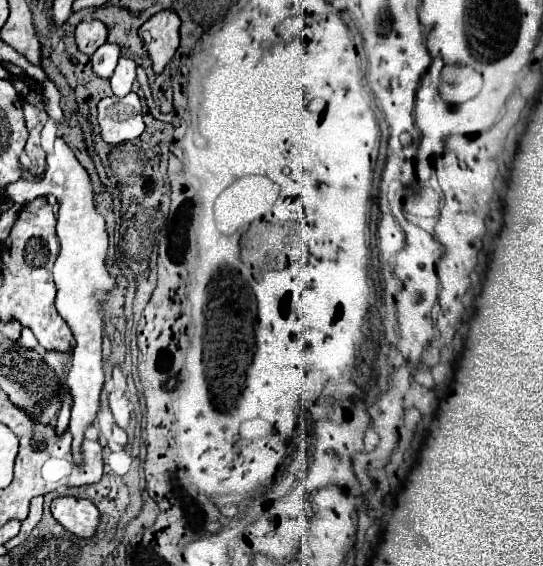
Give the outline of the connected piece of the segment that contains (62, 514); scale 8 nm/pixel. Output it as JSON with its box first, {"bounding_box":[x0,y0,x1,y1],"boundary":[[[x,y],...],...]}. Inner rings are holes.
{"bounding_box":[50,496,98,538],"boundary":[[[62,496],[54,498],[50,504],[52,516],[72,534],[80,538],[90,538],[96,532],[98,526],[98,508],[86,500],[86,498],[74,498],[74,496]]]}

